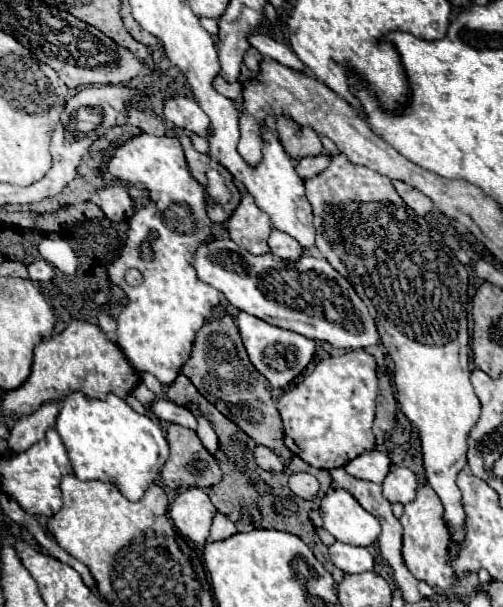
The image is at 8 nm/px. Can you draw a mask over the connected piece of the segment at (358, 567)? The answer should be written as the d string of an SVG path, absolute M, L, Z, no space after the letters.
M334 542L328 548L328 552L330 552L330 560L340 570L344 570L346 574L374 570L374 556L366 548L350 546L350 544L344 544L344 542Z

